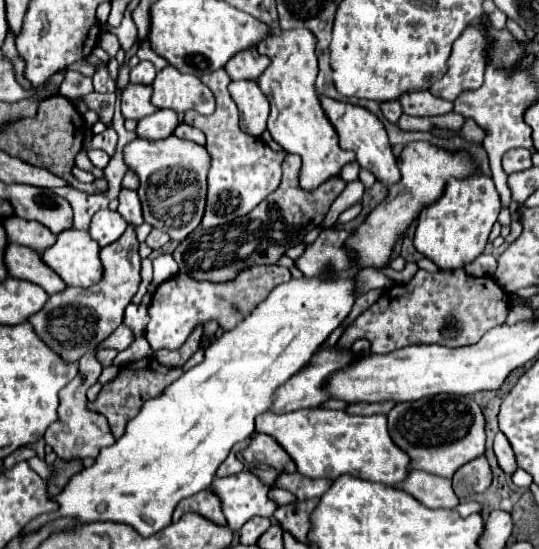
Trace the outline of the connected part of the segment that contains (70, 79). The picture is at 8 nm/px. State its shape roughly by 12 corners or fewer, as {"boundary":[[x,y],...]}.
{"boundary":[[65,71],[59,93],[74,100],[93,91],[91,77]]}

